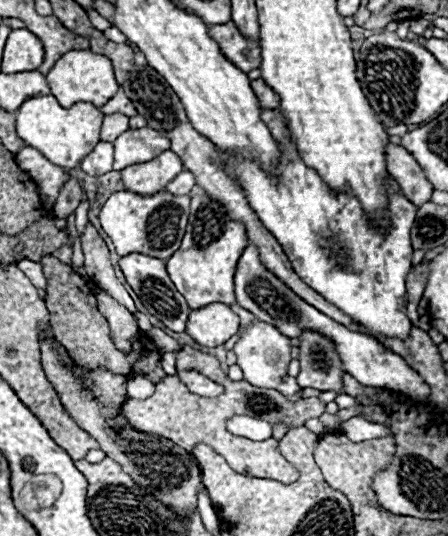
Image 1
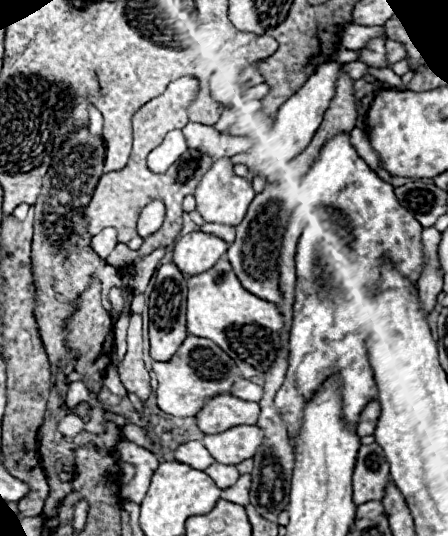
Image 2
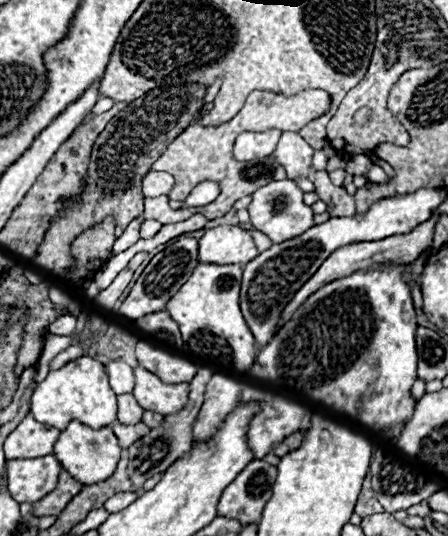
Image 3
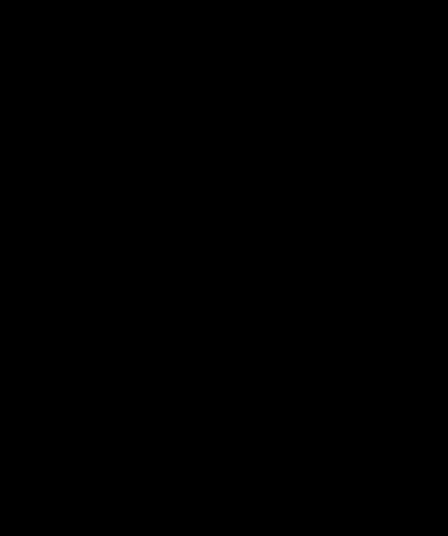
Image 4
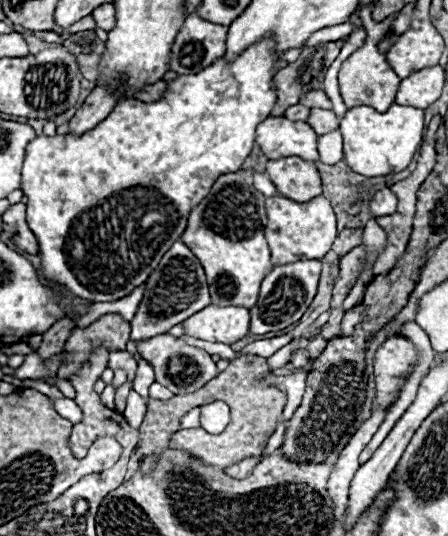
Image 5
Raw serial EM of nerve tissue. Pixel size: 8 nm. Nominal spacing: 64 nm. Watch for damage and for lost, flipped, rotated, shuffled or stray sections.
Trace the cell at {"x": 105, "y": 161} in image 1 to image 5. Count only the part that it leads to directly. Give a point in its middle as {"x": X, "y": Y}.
{"x": 331, "y": 148}

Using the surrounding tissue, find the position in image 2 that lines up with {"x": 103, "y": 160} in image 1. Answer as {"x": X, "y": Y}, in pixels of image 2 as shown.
{"x": 192, "y": 453}

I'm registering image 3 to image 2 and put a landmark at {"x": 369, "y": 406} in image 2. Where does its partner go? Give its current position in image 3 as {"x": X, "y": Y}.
{"x": 288, "y": 433}

